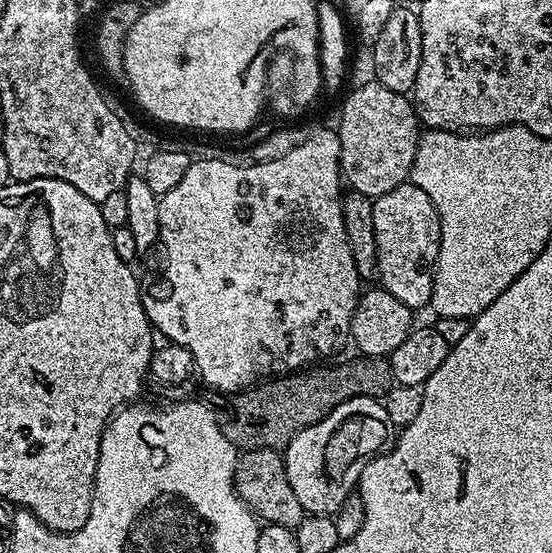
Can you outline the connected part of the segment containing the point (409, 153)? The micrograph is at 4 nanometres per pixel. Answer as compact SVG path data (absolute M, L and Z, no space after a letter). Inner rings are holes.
M375 82L360 84L350 92L343 97L338 123L343 179L351 191L363 196L390 194L394 186L409 183L414 154L418 154L422 125L413 101L405 93L386 90L386 86Z

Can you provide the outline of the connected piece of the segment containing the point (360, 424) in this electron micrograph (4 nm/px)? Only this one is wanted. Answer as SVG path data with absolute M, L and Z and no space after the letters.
M375 396L350 398L350 402L342 402L342 406L326 414L326 418L322 418L314 426L301 428L299 434L293 436L288 443L288 447L283 449L282 455L290 490L294 490L298 502L302 502L305 513L335 517L342 502L346 502L346 498L357 491L364 467L393 443L392 416L380 403Z

